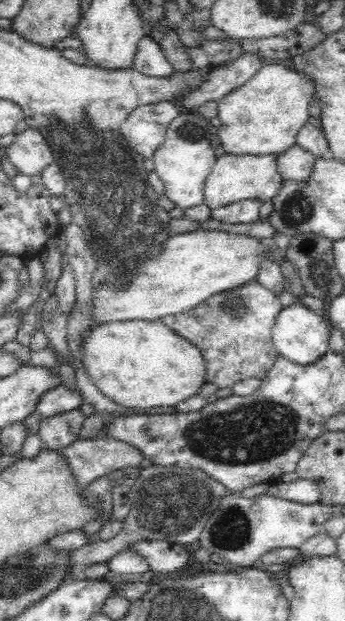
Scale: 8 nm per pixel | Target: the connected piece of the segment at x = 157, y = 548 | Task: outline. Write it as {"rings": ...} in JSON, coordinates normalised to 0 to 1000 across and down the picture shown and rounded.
{"rings":[[[414,870],[414,873],[380,876],[374,887],[406,892],[429,905],[435,918],[467,928],[525,923],[548,902],[539,879],[481,871]]]}

